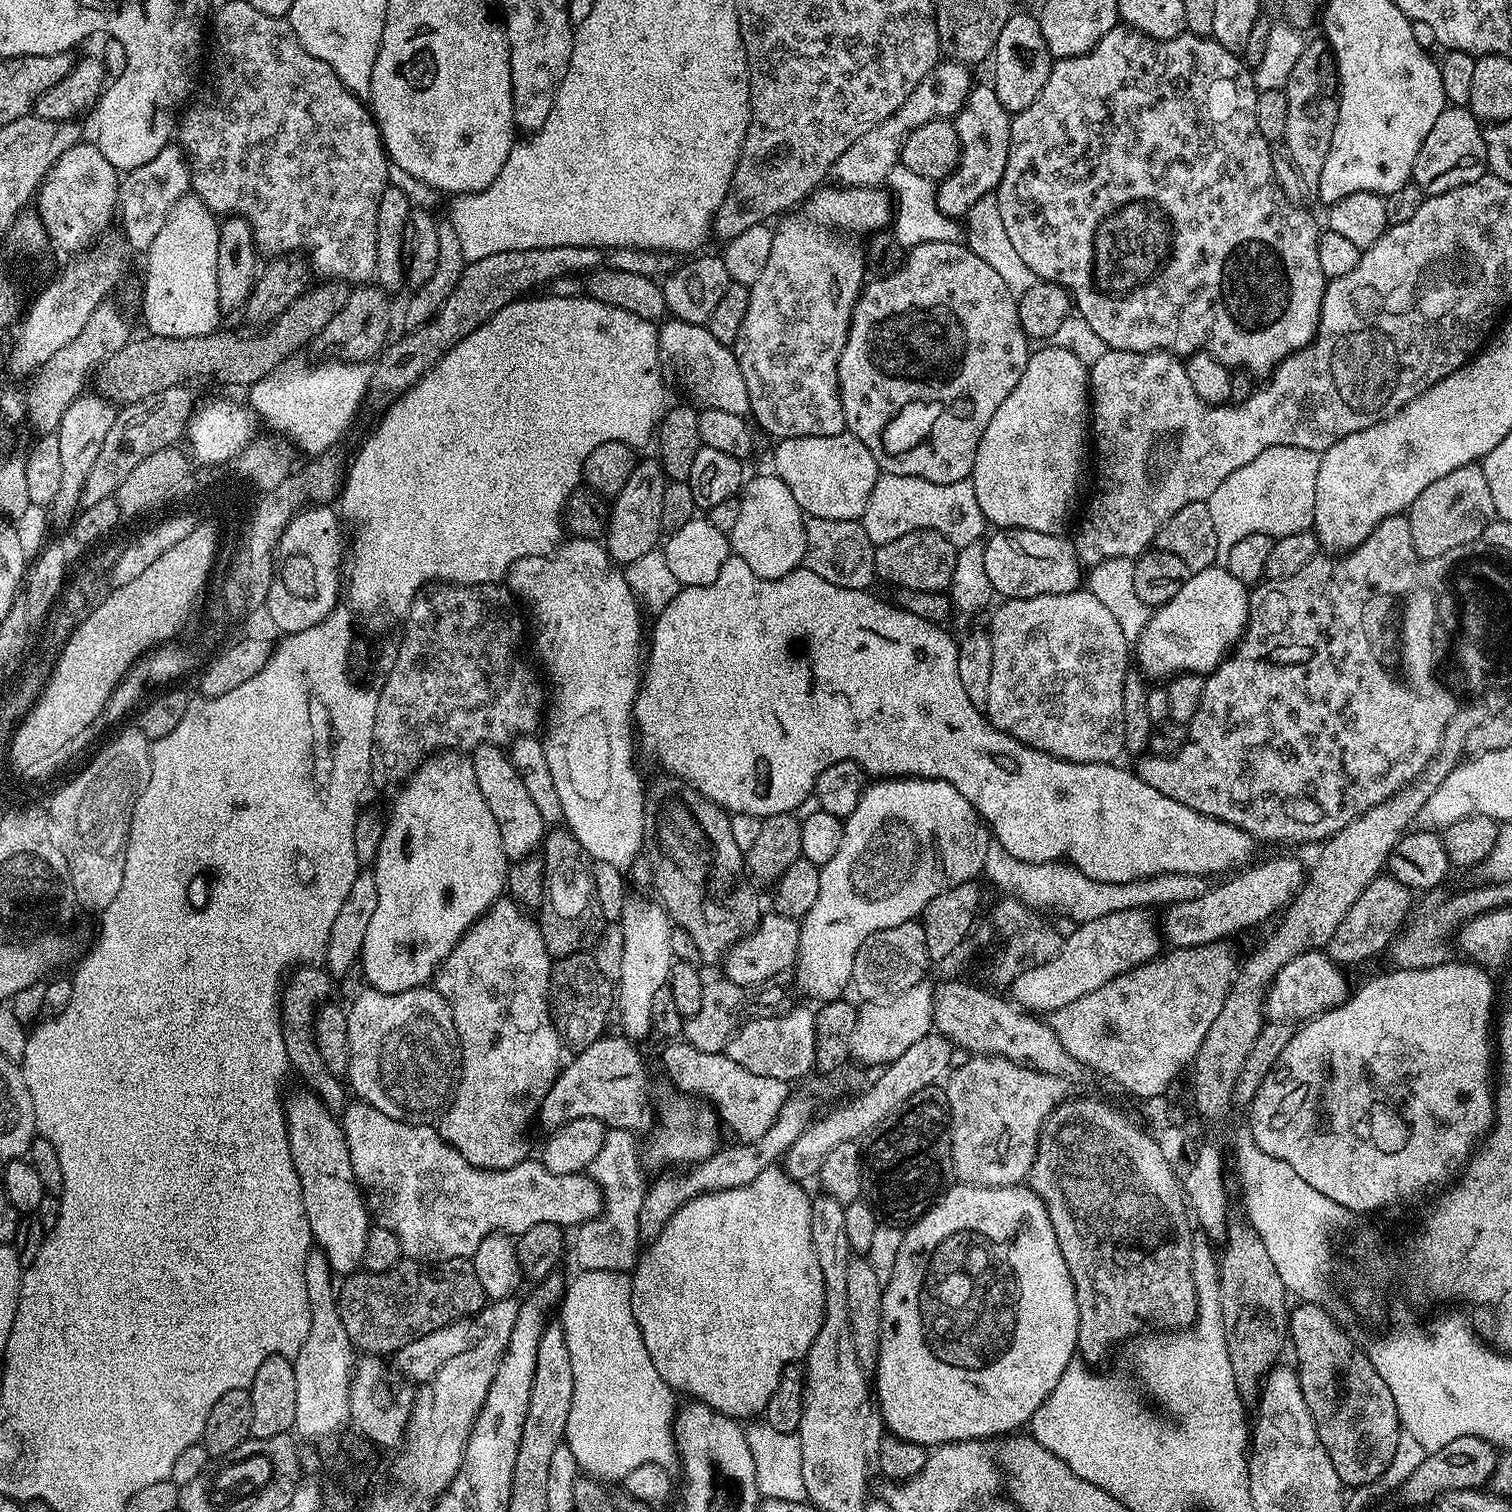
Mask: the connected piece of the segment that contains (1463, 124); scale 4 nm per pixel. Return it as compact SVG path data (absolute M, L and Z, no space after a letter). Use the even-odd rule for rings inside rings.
M1445 106L1414 158L1411 183L1420 187L1425 197L1437 196L1458 186L1466 186L1487 172L1488 159L1481 121L1472 115L1471 108L1467 106Z

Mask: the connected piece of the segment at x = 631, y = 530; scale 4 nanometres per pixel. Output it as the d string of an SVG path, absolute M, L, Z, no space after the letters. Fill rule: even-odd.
M641 459L634 466L626 486L611 501L608 513L606 547L608 557L617 565L633 564L638 558L650 554L662 540L662 500L666 485L664 470L659 459ZM658 543L659 544L656 544Z

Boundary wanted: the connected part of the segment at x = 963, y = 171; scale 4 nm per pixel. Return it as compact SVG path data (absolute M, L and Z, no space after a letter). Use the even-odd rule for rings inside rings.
M976 86L968 93L963 108L956 113L954 123L960 143L960 165L936 184L936 205L942 214L964 218L967 217L970 206L978 202L978 198L993 195L1000 185L1010 150L1012 116L1002 106L1002 102L998 102L995 88Z

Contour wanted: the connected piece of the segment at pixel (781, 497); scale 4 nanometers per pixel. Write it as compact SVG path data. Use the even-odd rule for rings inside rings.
M775 474L756 476L753 480L751 477L745 483L738 499L738 519L735 520L734 530L730 534L731 555L742 558L742 562L750 566L752 573L763 580L777 580L801 567L806 554L806 516L801 512L794 494L790 494L790 486L786 486L782 477Z

